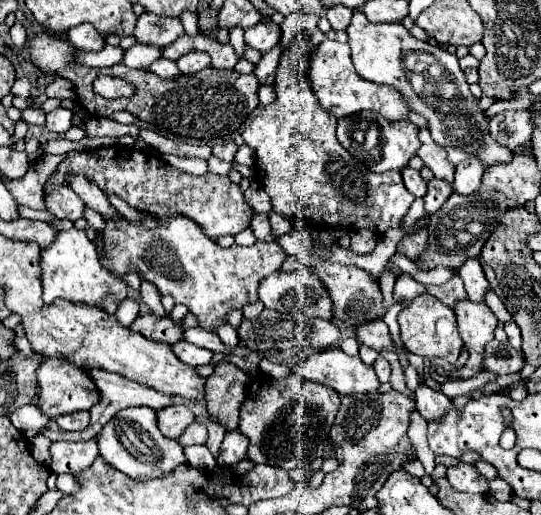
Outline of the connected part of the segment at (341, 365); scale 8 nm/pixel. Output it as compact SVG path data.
M328 348L308 356L294 372L312 382L330 386L338 394L374 394L380 388L374 366L364 364L358 356L344 354L340 348Z

